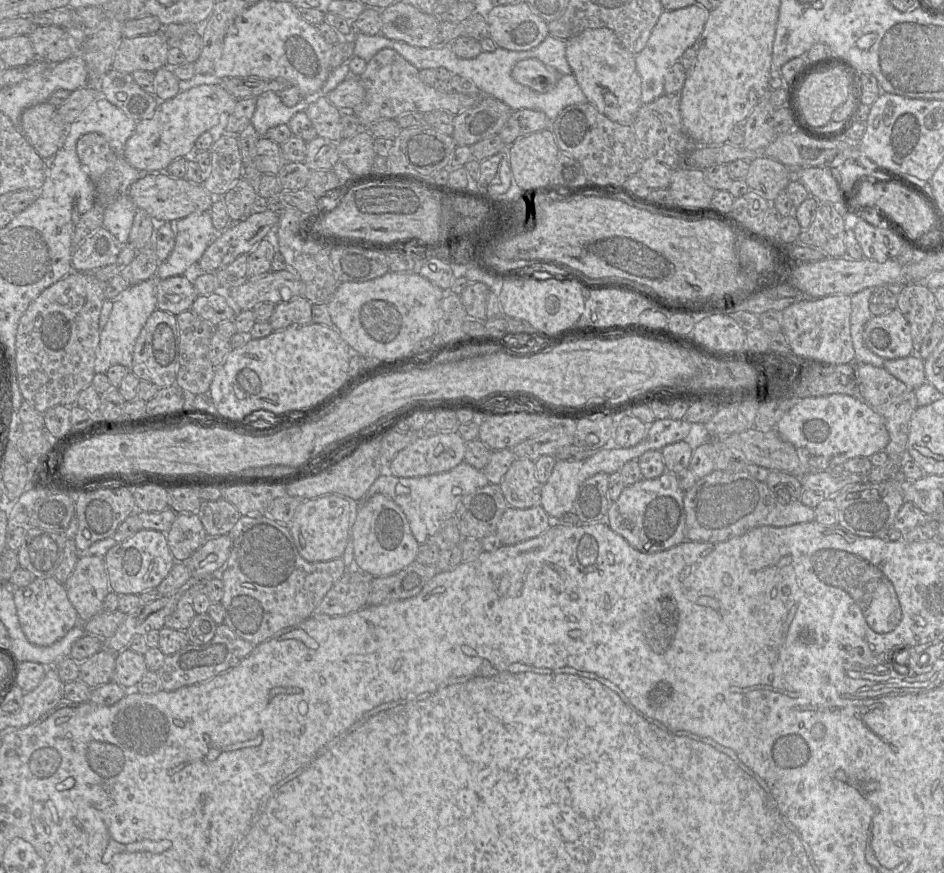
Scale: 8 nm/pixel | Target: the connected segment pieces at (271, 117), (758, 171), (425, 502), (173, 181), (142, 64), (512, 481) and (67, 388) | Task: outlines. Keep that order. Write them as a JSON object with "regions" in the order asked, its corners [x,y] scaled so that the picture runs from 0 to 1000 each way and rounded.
{"regions":[[[[283,104],[272,111],[271,125],[266,136],[274,158],[280,157],[282,151],[294,143],[303,142],[316,128],[323,127],[329,113],[320,112],[313,121],[302,121],[294,107]]],[[[806,180],[794,186],[789,207],[796,218],[815,231],[819,231],[826,220],[832,219],[840,204],[840,195],[818,181]]],[[[490,528],[477,540],[465,543],[432,548],[403,544],[380,575],[389,574],[398,566],[411,568],[427,584],[438,614],[444,623],[448,623],[472,596],[482,590],[493,568],[516,554],[518,551],[511,538]]],[[[178,197],[155,199],[137,214],[137,222],[144,237],[154,241],[165,255],[185,255],[204,244],[222,242],[228,227],[235,227],[224,223],[214,210],[185,204]]],[[[173,36],[130,44],[123,58],[119,79],[135,85],[147,80],[165,82],[176,77],[177,62],[181,52]]],[[[547,525],[530,552],[538,580],[559,583],[572,578],[575,554],[568,548],[567,528]]],[[[76,310],[49,330],[21,364],[16,407],[19,441],[25,457],[42,473],[59,464],[79,464],[85,449],[97,440],[110,336],[111,324],[99,313]]]]}

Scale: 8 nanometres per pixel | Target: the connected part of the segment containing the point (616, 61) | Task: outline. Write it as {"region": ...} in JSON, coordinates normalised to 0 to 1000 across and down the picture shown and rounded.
{"region":[[[645,32],[621,33],[599,47],[600,68],[622,116],[646,137],[669,144],[679,119],[680,93],[674,78],[673,64],[661,55]]]}

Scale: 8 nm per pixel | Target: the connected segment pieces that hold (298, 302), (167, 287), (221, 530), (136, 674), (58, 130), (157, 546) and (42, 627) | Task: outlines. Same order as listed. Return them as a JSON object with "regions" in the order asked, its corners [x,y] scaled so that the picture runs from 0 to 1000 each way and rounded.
{"regions":[[[[322,339],[292,348],[290,359],[285,365],[289,379],[299,378],[308,372],[325,372],[331,370],[332,348]]],[[[203,314],[182,316],[166,322],[166,353],[189,362],[201,355],[210,340]]],[[[236,570],[215,574],[208,588],[220,615],[242,612],[256,591],[247,577]]],[[[135,741],[123,750],[118,780],[136,792],[141,790],[155,769],[153,749],[145,748]]],[[[51,116],[26,125],[21,149],[46,183],[54,183],[64,172],[71,155],[71,145]]],[[[150,606],[136,617],[123,622],[113,631],[110,641],[117,677],[145,682],[166,672],[186,644],[178,625],[177,612],[162,606]]],[[[57,661],[38,662],[31,670],[15,675],[14,685],[22,721],[36,739],[54,739],[84,714],[83,702],[71,683],[68,669]]]]}

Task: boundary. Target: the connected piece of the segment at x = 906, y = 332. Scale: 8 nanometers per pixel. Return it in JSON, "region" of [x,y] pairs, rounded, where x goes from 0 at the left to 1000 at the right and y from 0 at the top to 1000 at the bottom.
{"region":[[[951,354],[924,362],[915,376],[914,391],[919,400],[938,412],[956,411],[968,404],[965,376]]]}

